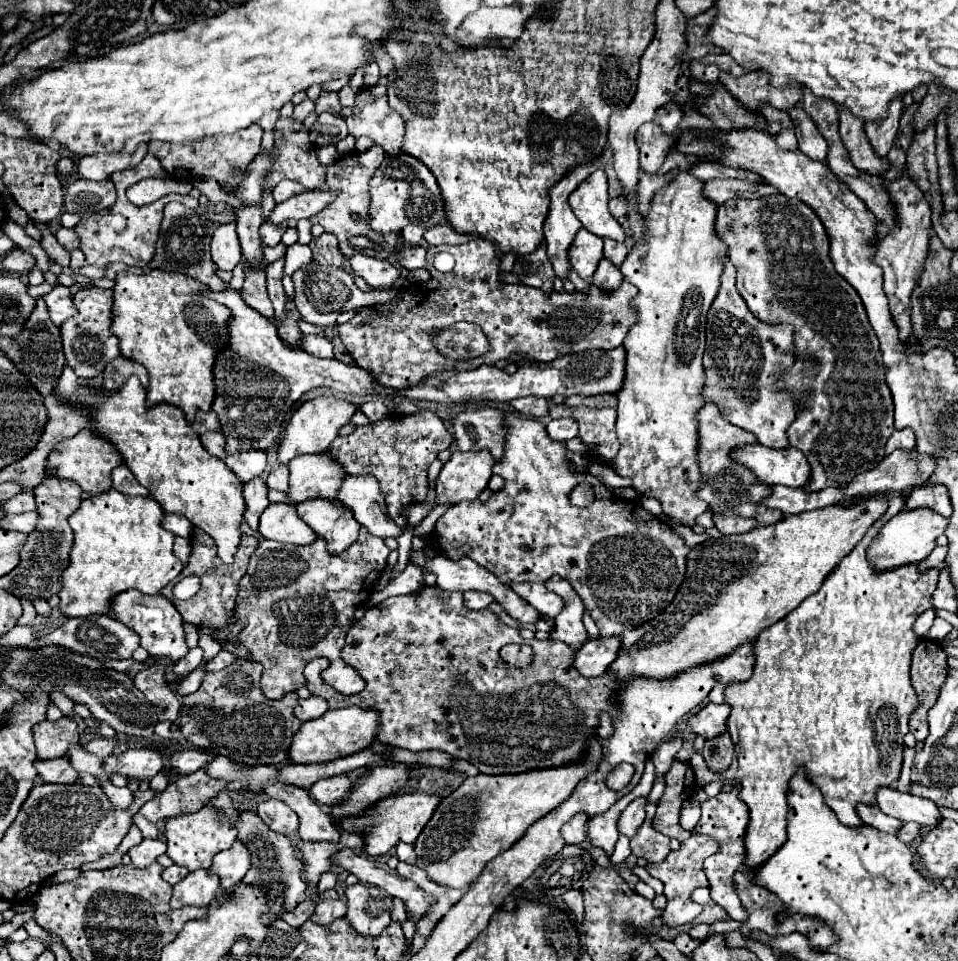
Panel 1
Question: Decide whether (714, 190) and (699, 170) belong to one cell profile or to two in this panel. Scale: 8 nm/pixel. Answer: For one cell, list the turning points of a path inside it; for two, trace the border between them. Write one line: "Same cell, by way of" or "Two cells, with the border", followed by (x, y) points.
Two cells, with the border (705, 182), (719, 178), (741, 179), (742, 181), (754, 183), (765, 182)

